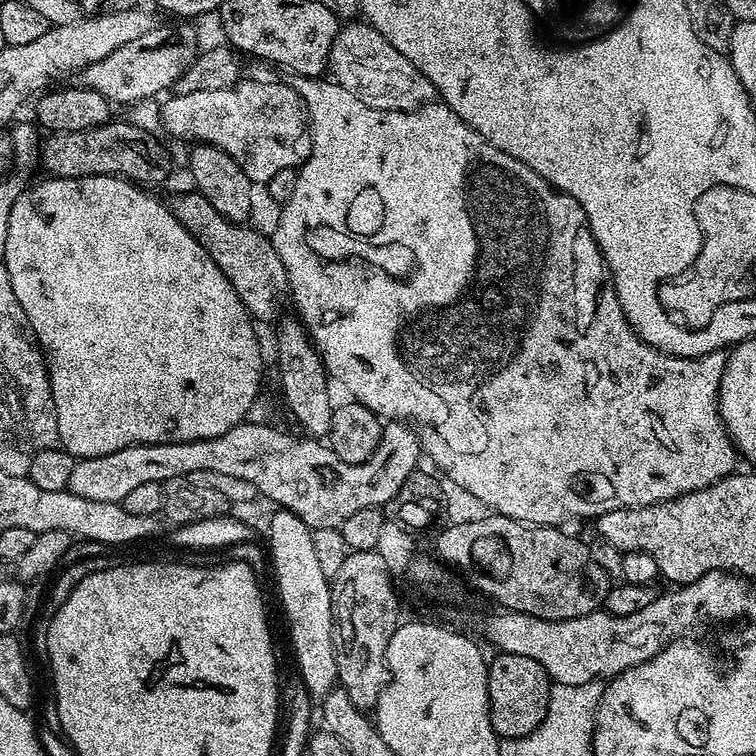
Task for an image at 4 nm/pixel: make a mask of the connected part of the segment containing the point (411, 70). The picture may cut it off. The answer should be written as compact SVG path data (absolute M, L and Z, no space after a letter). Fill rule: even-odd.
M348 22L337 31L328 55L331 79L350 90L366 106L383 112L414 112L429 99L432 83L402 53L394 50L382 34L367 22Z

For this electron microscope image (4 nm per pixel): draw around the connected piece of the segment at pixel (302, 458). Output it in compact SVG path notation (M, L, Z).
M241 422L235 424L230 430L226 430L226 434L222 434L218 438L206 438L205 440L195 440L194 442L170 442L169 444L135 444L129 448L118 450L114 454L106 454L105 456L85 456L77 459L74 470L70 473L70 482L67 491L78 494L78 498L90 498L90 502L110 502L111 504L119 504L126 498L126 494L130 494L130 490L135 490L137 486L142 486L146 482L154 482L163 485L165 480L173 480L174 478L182 478L190 474L198 474L199 472L213 472L214 474L226 474L230 478L238 478L247 484L253 484L257 493L265 501L271 502L281 509L294 513L312 530L317 528L334 528L339 529L342 522L346 522L346 518L350 518L350 514L358 514L358 510L366 510L367 508L380 508L384 504L391 505L395 501L396 496L403 488L403 484L413 479L416 463L419 462L420 456L422 460L422 449L420 440L416 437L415 431L407 423L404 422L388 422L383 425L380 433L380 444L374 450L374 454L361 464L346 464L338 458L338 454L334 454L327 443L319 442L314 438L301 438L299 435L291 436L288 432L279 432L276 428L271 428L268 424L248 424L249 422Z

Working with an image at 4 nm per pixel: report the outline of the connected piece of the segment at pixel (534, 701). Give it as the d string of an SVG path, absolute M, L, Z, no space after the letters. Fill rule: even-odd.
M496 654L488 666L488 693L490 694L490 722L501 741L521 740L528 736L546 718L550 679L546 670L531 658L514 654Z

